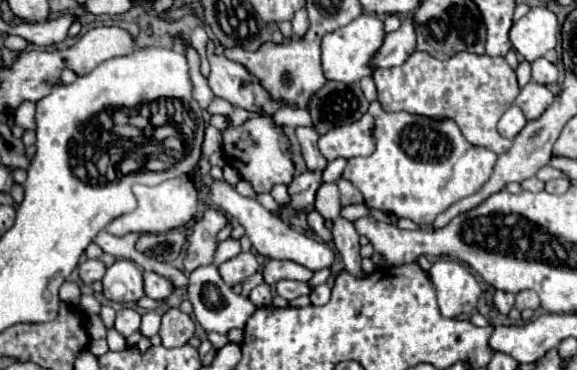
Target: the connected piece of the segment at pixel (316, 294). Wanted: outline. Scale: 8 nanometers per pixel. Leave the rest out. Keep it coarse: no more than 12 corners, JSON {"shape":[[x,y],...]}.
{"shape":[[321,284],[309,298],[315,306],[327,304],[331,288]]}

